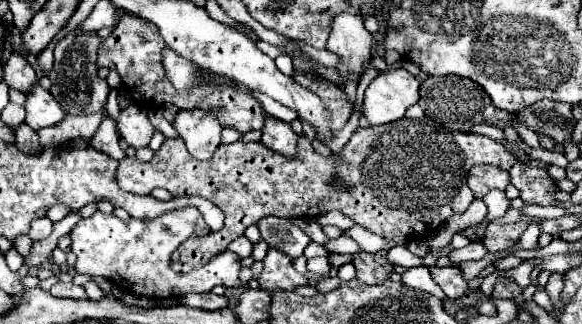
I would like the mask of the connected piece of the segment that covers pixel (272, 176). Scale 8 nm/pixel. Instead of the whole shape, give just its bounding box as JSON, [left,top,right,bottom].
[117,117,559,273]

